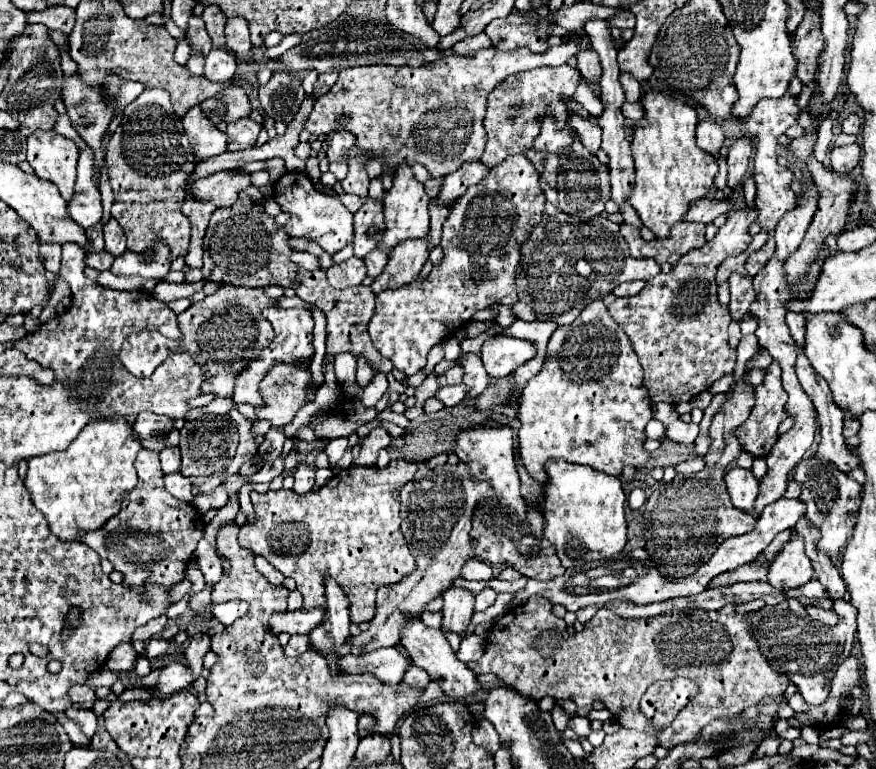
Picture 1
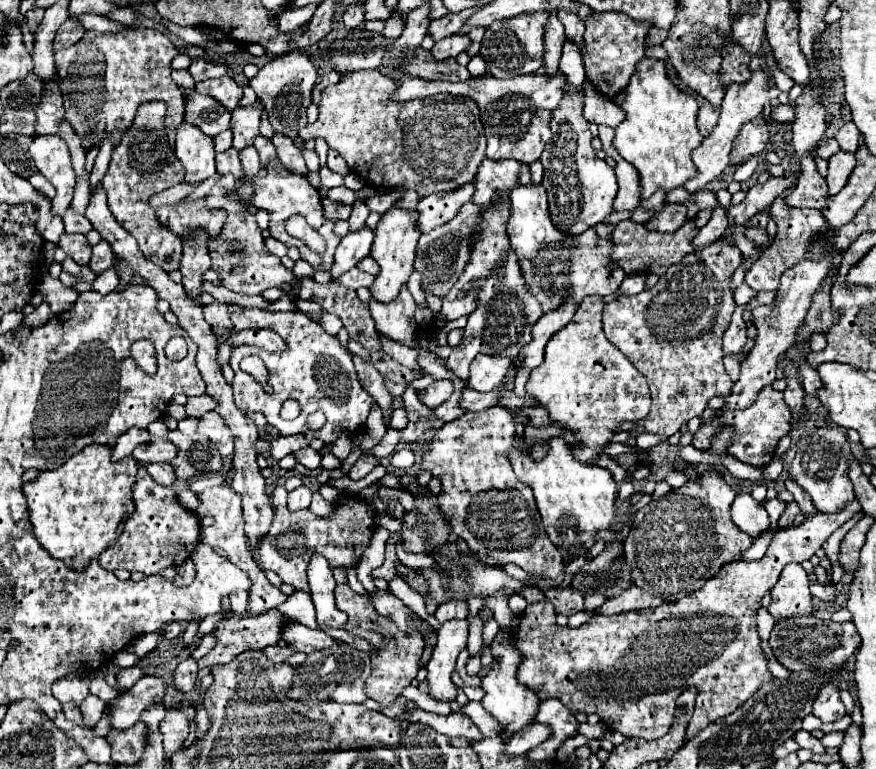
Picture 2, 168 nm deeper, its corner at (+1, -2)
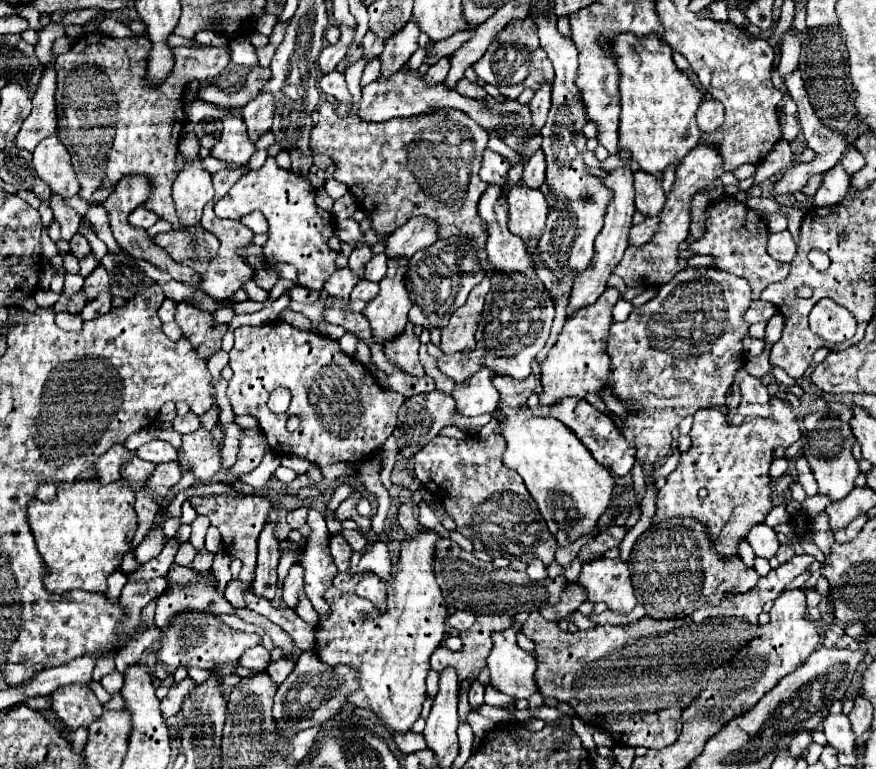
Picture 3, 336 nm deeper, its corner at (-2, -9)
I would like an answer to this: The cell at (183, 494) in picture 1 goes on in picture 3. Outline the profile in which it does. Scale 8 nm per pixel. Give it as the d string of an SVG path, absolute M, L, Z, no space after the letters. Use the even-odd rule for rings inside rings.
M133 457L133 459L129 459L129 461L121 467L121 477L125 477L125 479L129 481L129 485L131 485L133 489L137 489L137 487L141 487L147 479L153 477L155 467L157 467L157 465L153 465L153 463L149 463L149 461L143 461L143 459L139 459L139 457Z

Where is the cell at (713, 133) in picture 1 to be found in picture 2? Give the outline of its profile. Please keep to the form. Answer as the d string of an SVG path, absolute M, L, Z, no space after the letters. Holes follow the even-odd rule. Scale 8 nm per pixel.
M702 102L700 110L698 110L698 130L702 136L708 136L712 132L712 128L716 126L718 122L718 108L708 104L708 102Z

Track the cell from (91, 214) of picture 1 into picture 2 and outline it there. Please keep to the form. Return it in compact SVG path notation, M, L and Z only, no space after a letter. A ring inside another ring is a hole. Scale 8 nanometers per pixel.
M68 208L68 212L64 214L64 226L66 226L66 232L78 232L78 234L88 234L92 230L90 222L86 222L86 218L82 214L76 214L72 212L72 208Z

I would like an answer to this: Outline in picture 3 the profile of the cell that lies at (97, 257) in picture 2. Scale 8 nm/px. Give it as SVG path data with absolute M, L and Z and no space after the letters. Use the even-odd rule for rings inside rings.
M97 265L93 273L85 279L83 291L87 293L87 299L95 299L101 291L109 291L109 273L103 265Z

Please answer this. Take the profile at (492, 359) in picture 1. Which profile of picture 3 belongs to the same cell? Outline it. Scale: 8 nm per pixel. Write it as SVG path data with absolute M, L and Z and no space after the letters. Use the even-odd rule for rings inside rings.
M481 369L463 383L457 383L451 397L457 401L457 411L461 415L483 415L497 409L499 393L493 387L495 373L491 369Z

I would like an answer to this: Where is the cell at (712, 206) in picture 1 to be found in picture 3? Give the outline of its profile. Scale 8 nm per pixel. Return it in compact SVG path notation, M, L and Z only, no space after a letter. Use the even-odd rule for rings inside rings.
M647 217L643 223L631 227L629 243L631 245L643 245L643 243L647 243L653 237L653 233L657 231L657 227L659 227L659 217Z

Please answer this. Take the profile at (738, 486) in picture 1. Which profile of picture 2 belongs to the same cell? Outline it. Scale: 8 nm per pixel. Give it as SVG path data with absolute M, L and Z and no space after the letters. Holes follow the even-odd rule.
M740 492L732 504L734 524L746 532L750 538L758 538L770 528L770 516L760 502L756 502L748 492Z

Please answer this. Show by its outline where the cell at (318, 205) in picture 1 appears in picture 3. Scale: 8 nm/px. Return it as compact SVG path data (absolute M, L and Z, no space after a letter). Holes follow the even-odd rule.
M267 157L261 169L241 175L241 179L229 189L229 193L215 203L217 217L225 219L241 219L255 209L261 211L269 223L269 241L263 247L267 261L285 261L295 265L299 285L321 291L325 281L335 271L335 259L339 257L339 253L333 251L327 243L335 231L335 219L315 205L315 189L311 187L311 183L293 171L277 167L275 157Z

